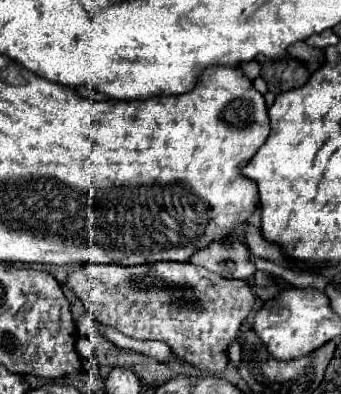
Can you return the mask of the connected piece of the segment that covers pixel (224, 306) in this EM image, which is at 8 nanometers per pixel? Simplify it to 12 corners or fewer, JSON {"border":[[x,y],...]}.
{"border":[[189,262],[87,264],[69,288],[101,322],[203,372],[253,308],[245,280]]}

